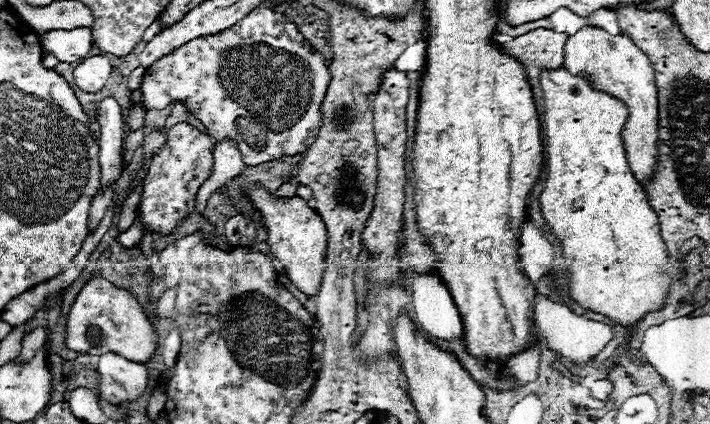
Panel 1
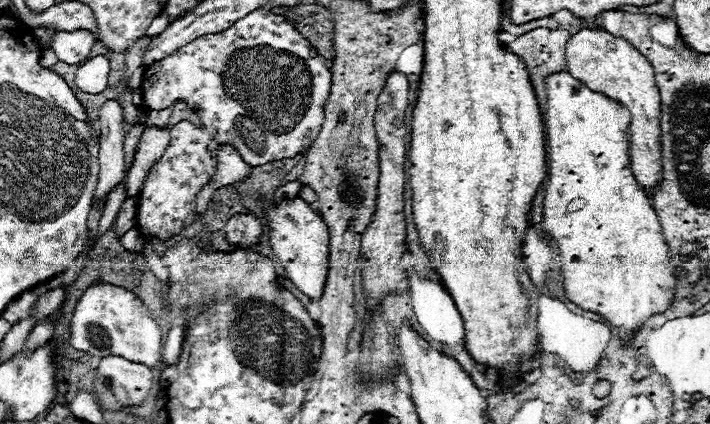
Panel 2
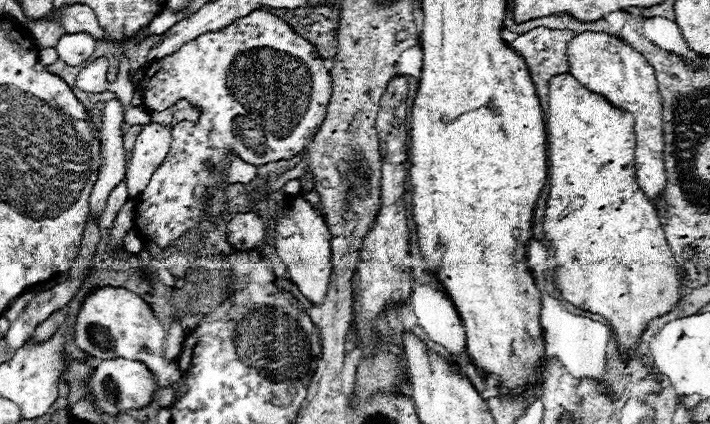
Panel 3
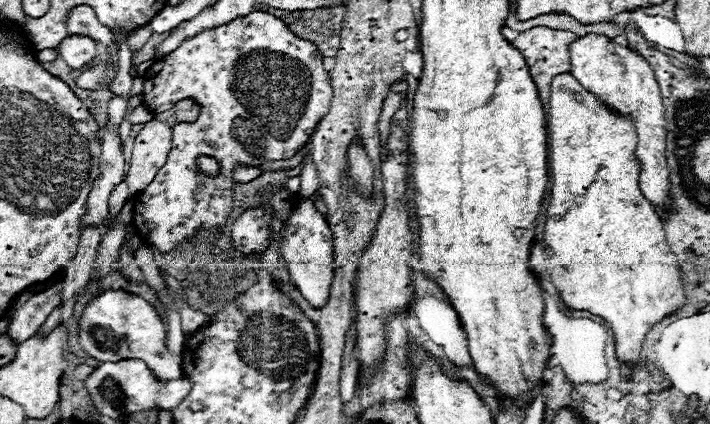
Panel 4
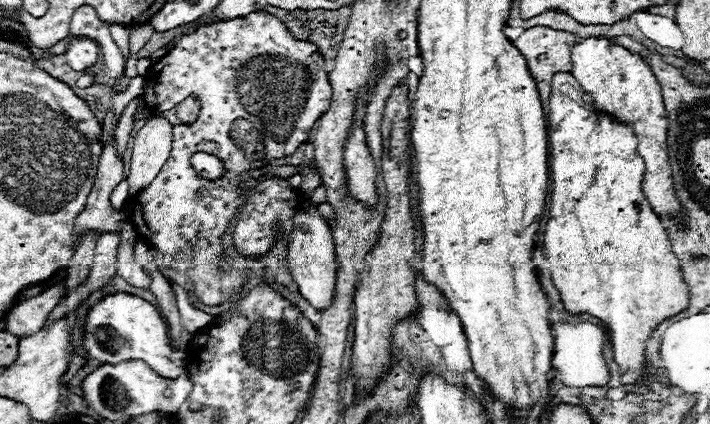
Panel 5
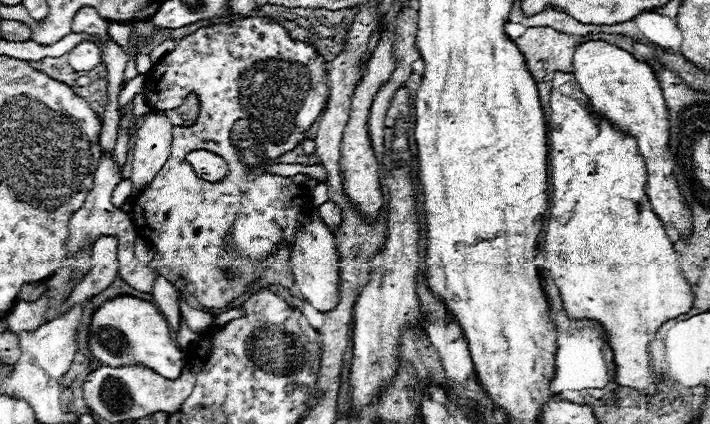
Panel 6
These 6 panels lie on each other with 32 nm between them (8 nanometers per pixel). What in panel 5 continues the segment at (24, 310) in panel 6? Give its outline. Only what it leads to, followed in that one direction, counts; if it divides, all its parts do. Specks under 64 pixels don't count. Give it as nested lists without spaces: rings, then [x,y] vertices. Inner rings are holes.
[[[52,288],[42,292],[36,298],[18,302],[6,316],[6,330],[14,336],[30,336],[32,332],[38,332],[50,314],[50,310],[58,304],[60,296],[52,296]]]

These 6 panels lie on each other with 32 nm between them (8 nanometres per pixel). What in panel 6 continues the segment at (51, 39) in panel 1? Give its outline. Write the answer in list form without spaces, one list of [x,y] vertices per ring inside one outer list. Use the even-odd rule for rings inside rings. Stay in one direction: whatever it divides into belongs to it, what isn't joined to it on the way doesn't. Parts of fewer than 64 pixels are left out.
[[[80,42],[78,46],[74,46],[70,52],[68,52],[68,64],[74,68],[74,70],[92,70],[98,66],[100,62],[100,48],[98,44],[94,42]]]

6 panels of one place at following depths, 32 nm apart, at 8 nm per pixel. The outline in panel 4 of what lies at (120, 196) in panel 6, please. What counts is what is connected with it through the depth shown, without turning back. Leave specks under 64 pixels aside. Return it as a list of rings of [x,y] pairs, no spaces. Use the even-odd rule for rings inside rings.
[[[118,184],[112,194],[110,194],[110,200],[108,200],[108,206],[110,206],[110,214],[118,214],[122,210],[122,206],[126,204],[126,200],[130,198],[130,192],[128,192],[128,184]]]

